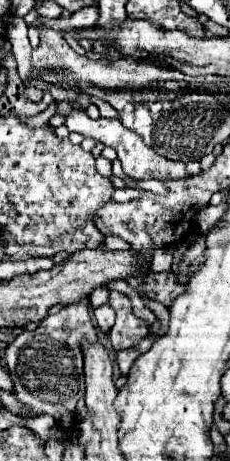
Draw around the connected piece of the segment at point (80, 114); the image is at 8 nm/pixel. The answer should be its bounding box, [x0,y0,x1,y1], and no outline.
[64,88,188,180]

